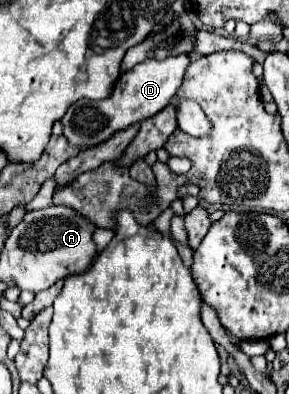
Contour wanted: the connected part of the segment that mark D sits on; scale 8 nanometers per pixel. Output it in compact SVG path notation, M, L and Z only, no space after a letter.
M182 53L176 57L166 57L162 61L146 59L140 65L134 65L130 71L122 73L122 77L116 81L110 97L106 97L102 101L82 99L82 101L76 101L74 105L70 105L70 109L62 117L64 137L72 145L92 147L96 143L110 139L110 135L116 131L126 129L132 123L140 123L146 117L152 117L154 113L162 111L172 101L178 87L182 85L182 77L184 77L184 71L188 65L190 65L188 53Z

